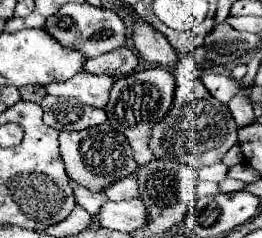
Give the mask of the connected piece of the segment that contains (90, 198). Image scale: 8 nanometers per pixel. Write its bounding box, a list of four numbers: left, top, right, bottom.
[72,183,108,215]

